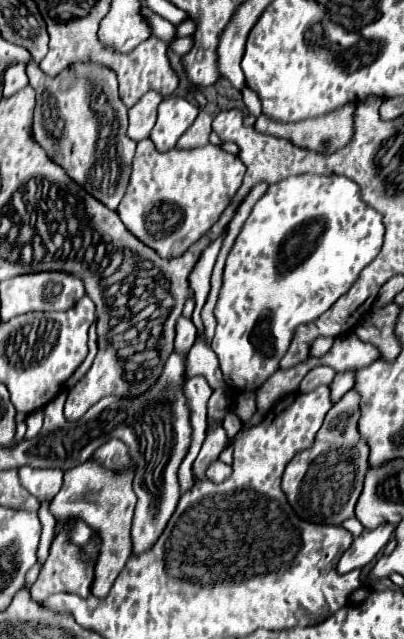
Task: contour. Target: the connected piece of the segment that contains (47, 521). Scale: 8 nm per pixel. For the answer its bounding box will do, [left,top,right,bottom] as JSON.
[38,501,56,565]

